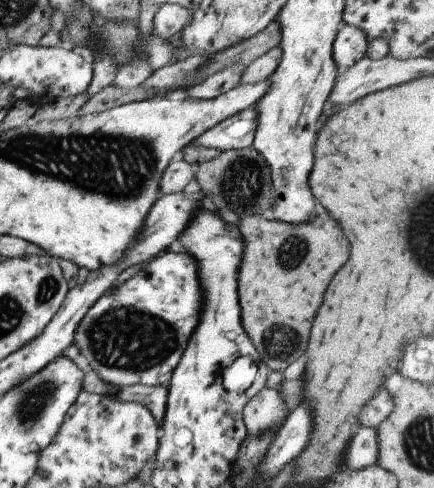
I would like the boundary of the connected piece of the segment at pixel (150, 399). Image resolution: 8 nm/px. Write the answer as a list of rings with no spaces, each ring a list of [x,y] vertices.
[[[134,384],[122,387],[122,390],[119,390],[117,394],[117,400],[121,400],[121,402],[141,402],[149,409],[149,412],[161,427],[163,418],[165,418],[168,396],[168,388],[161,386],[161,384],[155,386]]]

